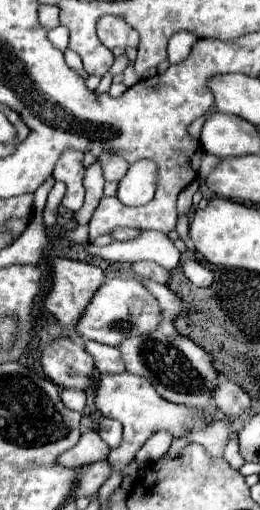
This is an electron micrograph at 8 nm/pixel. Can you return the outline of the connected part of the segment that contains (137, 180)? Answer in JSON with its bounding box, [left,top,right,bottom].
[118,160,158,206]

